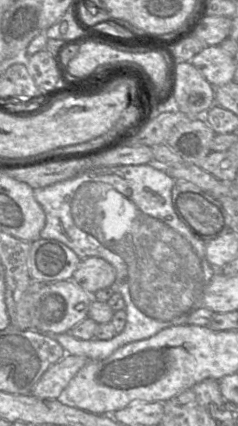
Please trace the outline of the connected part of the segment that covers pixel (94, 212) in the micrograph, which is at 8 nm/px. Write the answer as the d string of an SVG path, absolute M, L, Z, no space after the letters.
M118 165L92 168L91 170L85 171L83 174L72 179L61 181L47 187L34 189L34 197L42 207L46 217L46 223L43 230L40 233L40 238L54 239L62 242L71 250L73 250L77 254L77 256L82 260L89 257L99 257L109 262L116 271L116 279L111 288L113 288L114 293L118 292L121 294L126 305L125 311L127 314L127 319L125 328L121 333L117 334L110 340L98 340L95 338L91 340L81 340L75 338L69 332L53 335L52 337L62 346L66 354L84 356L87 357L89 360L100 361L106 359L107 357L112 355L117 349L126 344L148 339L156 335L163 329L169 327L187 324L186 322L188 317L194 311L203 307L204 291L210 283L213 276L218 272L218 270L216 270L208 262L206 258L207 243L194 237L192 233L189 231L189 229L178 217L178 215L175 213L174 207L172 205L172 187L174 185L174 182L174 178L172 178L164 170L157 169L153 165Z

